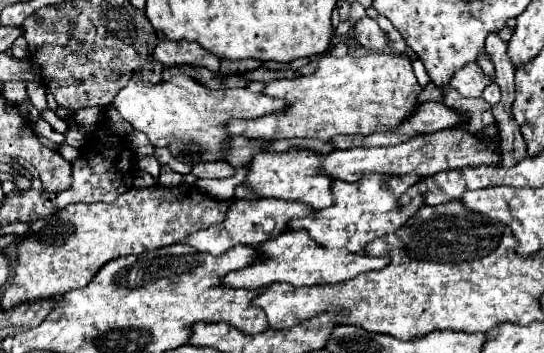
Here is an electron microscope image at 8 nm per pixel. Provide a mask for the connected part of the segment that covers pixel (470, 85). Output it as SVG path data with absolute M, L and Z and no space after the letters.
M468 63L452 75L450 85L464 97L480 97L484 87L488 85L488 77L476 63Z

